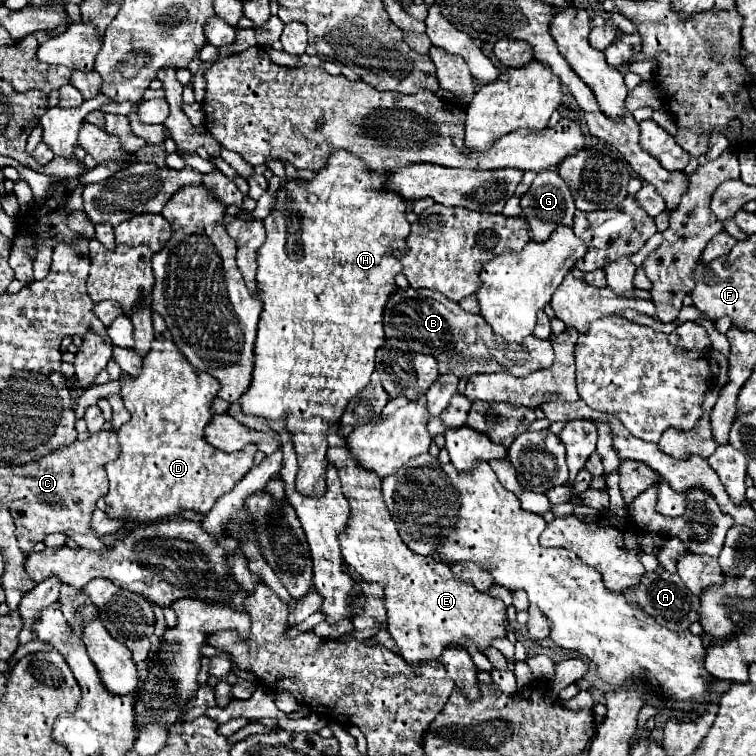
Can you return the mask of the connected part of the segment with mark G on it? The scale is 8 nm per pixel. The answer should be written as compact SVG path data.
M541 171L521 197L521 209L533 239L539 243L545 241L557 225L565 225L565 219L573 219L575 201L557 171Z

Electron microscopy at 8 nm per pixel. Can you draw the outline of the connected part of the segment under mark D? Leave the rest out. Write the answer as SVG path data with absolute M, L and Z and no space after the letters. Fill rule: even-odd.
M165 333L161 339L151 343L151 351L143 359L143 371L139 377L129 377L121 385L121 399L131 413L131 419L121 425L117 431L119 439L119 457L105 465L109 475L109 493L105 495L107 501L107 517L121 521L125 525L141 525L165 519L169 515L179 515L183 511L195 513L209 513L215 501L229 493L253 467L253 457L257 453L255 445L249 445L235 453L223 453L213 449L203 439L203 429L211 419L209 405L219 391L219 383L209 373L197 371L177 349L173 349L171 335Z

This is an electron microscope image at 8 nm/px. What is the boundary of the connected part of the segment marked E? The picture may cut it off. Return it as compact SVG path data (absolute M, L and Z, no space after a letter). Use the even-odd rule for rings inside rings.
M333 425L327 431L327 441L329 441L329 463L337 469L337 475L341 479L343 495L347 497L351 505L351 517L349 517L349 529L341 537L341 553L343 559L349 567L353 567L367 583L379 583L385 591L385 607L387 607L387 631L393 637L395 645L399 647L401 657L407 661L409 667L419 669L423 661L429 659L439 659L443 651L449 645L459 645L465 647L467 641L475 643L479 651L489 649L493 639L507 637L505 629L505 603L501 599L491 597L489 593L477 591L473 585L459 583L459 579L453 577L451 569L447 563L435 563L431 557L423 557L413 553L399 537L395 523L391 521L389 509L383 503L381 497L381 479L375 477L375 473L367 473L367 469L355 469L351 465L351 457L347 457L347 451L343 449L345 437L337 433L339 425Z

